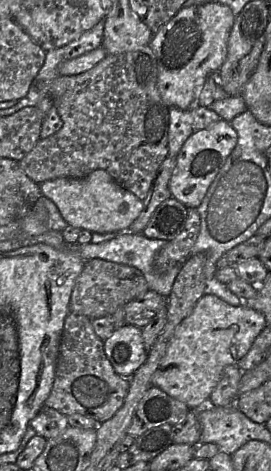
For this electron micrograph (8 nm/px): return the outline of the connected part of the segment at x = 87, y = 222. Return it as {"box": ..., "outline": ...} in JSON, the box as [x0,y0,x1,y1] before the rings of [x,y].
{"box":[40,169,143,233],"outline":[[[96,169],[83,178],[48,180],[40,184],[40,190],[55,204],[68,225],[92,233],[129,231],[143,210],[143,202],[121,187],[103,169]]]}

